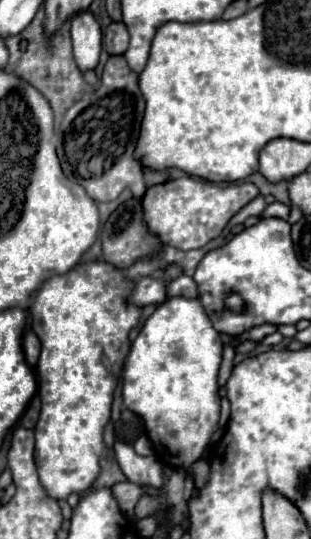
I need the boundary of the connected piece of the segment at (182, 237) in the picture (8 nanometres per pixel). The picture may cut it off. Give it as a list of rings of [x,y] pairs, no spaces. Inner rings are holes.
[[[183,176],[171,180],[167,184],[151,186],[143,200],[145,220],[151,230],[161,238],[163,244],[171,244],[179,250],[193,250],[205,246],[209,240],[217,238],[227,222],[245,206],[249,204],[259,190],[253,184],[229,184],[219,186],[201,178]]]

